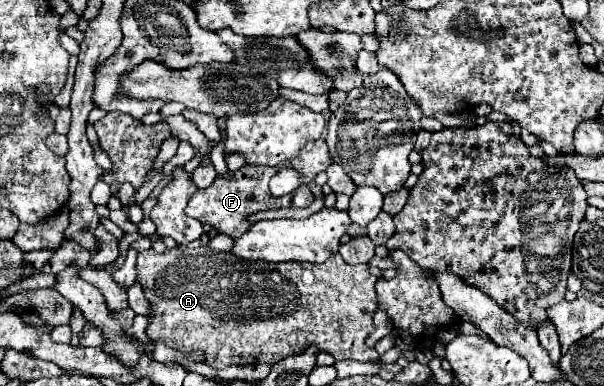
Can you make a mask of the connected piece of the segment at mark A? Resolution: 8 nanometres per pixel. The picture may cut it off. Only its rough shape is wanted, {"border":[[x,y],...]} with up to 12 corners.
{"border":[[137,256],[155,342],[215,368],[309,344],[377,362],[377,276]]}

